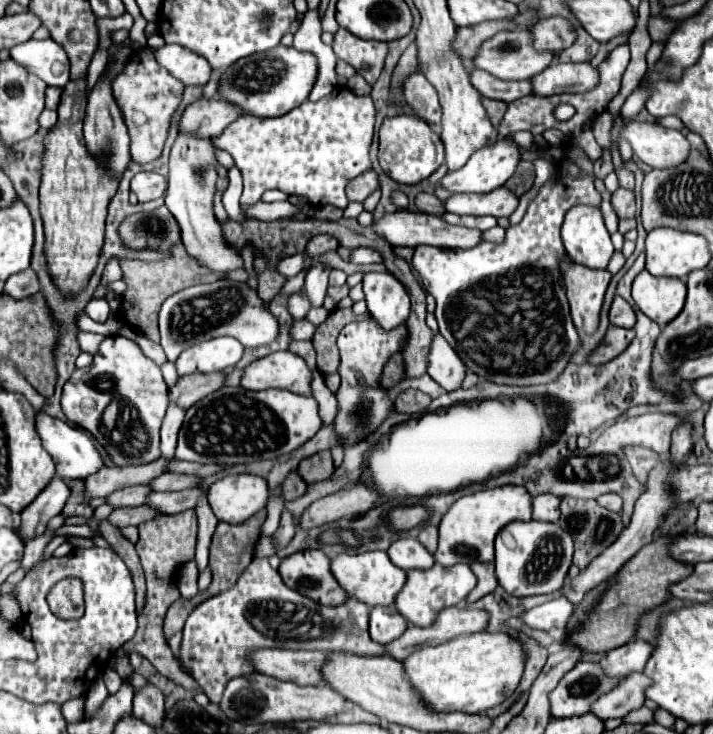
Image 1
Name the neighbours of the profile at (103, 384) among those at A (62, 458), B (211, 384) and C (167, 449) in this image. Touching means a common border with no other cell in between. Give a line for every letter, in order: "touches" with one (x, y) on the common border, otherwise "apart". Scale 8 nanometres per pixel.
A: touches (81, 428)
B: touches (167, 395)
C: touches (159, 429)

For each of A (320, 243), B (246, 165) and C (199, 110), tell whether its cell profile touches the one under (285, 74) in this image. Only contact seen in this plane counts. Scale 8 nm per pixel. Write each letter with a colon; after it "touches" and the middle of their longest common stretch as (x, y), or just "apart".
A: apart
B: touches (274, 117)
C: touches (231, 103)

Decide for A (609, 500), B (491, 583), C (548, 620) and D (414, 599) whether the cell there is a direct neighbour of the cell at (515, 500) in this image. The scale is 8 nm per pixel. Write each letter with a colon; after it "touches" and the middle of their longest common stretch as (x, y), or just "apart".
A: apart
B: touches (481, 561)
C: apart
D: touches (452, 564)

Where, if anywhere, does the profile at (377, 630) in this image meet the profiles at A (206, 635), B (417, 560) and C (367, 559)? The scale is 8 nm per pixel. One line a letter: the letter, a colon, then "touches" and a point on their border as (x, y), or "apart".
A: touches (368, 630)
B: apart
C: touches (382, 605)

